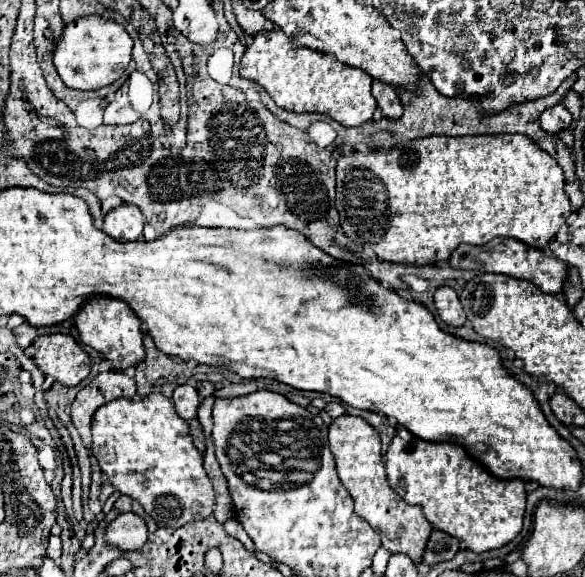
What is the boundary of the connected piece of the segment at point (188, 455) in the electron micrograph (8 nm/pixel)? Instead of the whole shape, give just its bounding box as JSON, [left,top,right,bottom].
[91,393,215,527]

